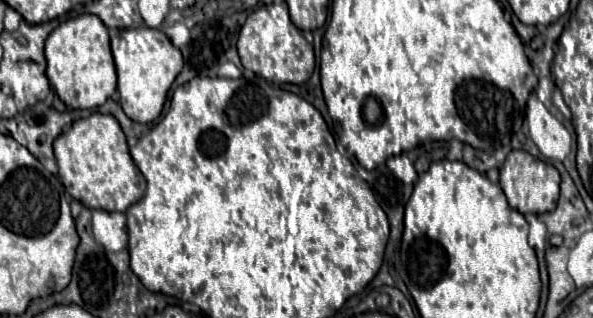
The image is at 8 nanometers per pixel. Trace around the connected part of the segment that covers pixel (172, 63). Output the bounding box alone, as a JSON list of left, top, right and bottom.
[111,26,183,122]

